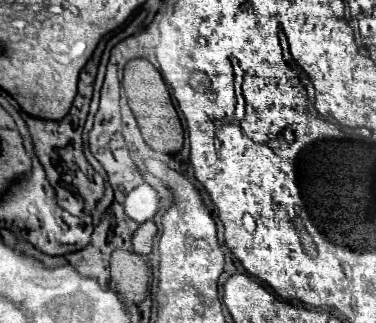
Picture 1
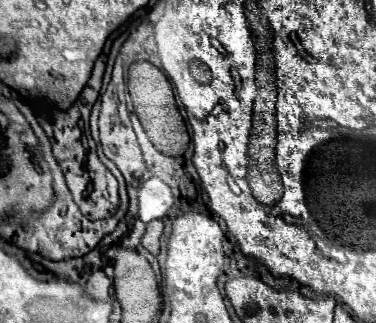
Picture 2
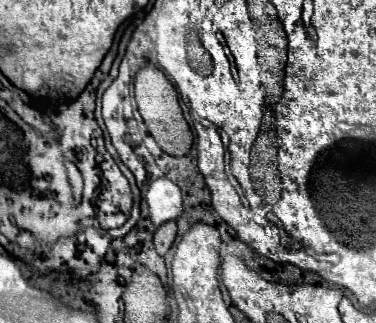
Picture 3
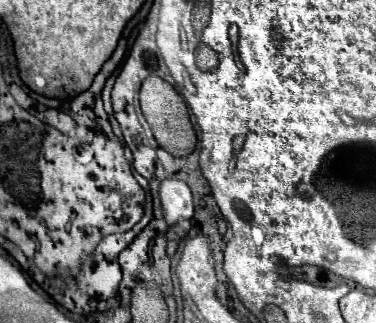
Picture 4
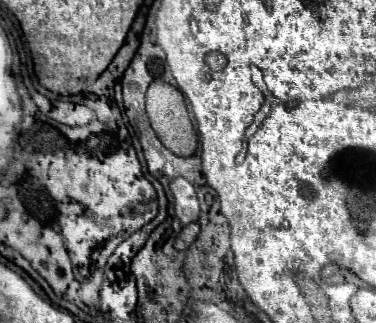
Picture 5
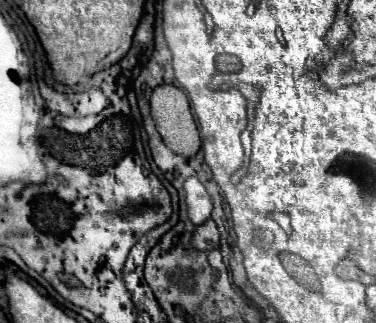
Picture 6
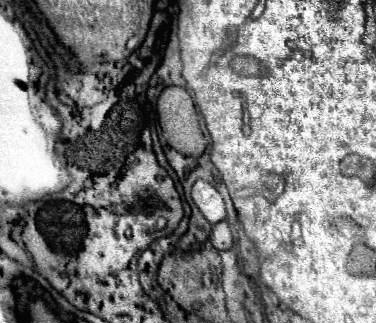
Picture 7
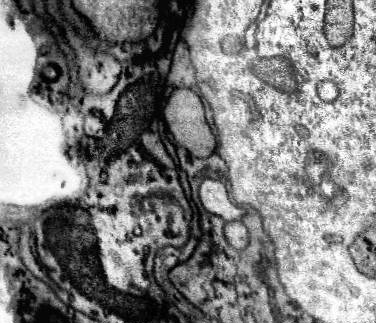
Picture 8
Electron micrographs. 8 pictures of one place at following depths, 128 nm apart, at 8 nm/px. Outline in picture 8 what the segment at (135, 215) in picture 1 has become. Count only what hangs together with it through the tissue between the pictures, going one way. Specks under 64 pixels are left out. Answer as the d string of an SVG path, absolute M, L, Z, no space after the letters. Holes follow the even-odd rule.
M206 178L202 184L200 184L200 202L202 206L206 208L206 212L214 214L214 216L220 216L224 218L226 222L232 222L232 220L240 220L244 216L244 208L236 206L230 198L228 198L228 192L224 188L224 184L220 180L210 180Z

